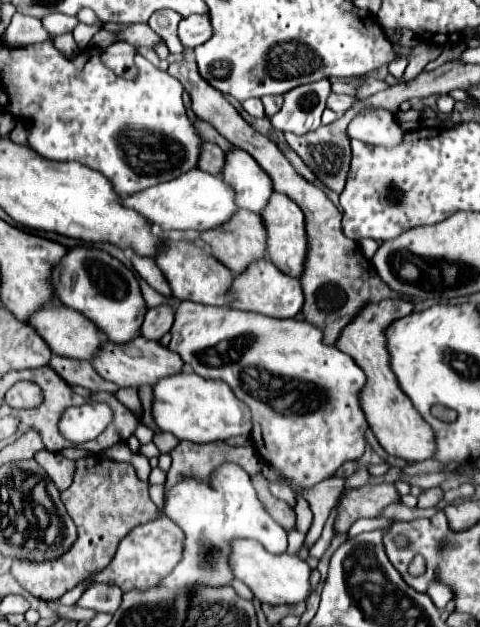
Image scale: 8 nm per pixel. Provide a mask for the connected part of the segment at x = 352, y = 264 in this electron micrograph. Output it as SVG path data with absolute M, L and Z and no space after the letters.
M184 59L180 63L170 63L168 73L176 77L184 89L190 93L192 99L192 111L202 119L208 121L222 137L226 137L234 147L244 149L250 153L256 163L270 175L274 183L274 191L288 195L306 215L306 235L310 243L310 251L306 253L306 271L300 275L302 291L304 291L304 305L302 315L308 323L314 323L316 327L322 327L326 335L326 343L334 345L342 333L342 329L350 323L350 319L360 311L362 305L370 301L382 301L388 297L402 297L386 287L382 279L372 269L370 261L362 255L362 251L356 251L354 239L348 239L342 233L342 213L334 207L334 203L312 183L308 183L304 177L300 177L294 167L288 163L288 159L280 153L280 149L264 135L260 135L256 129L252 129L240 113L224 99L220 91L210 87L200 75L194 59Z

